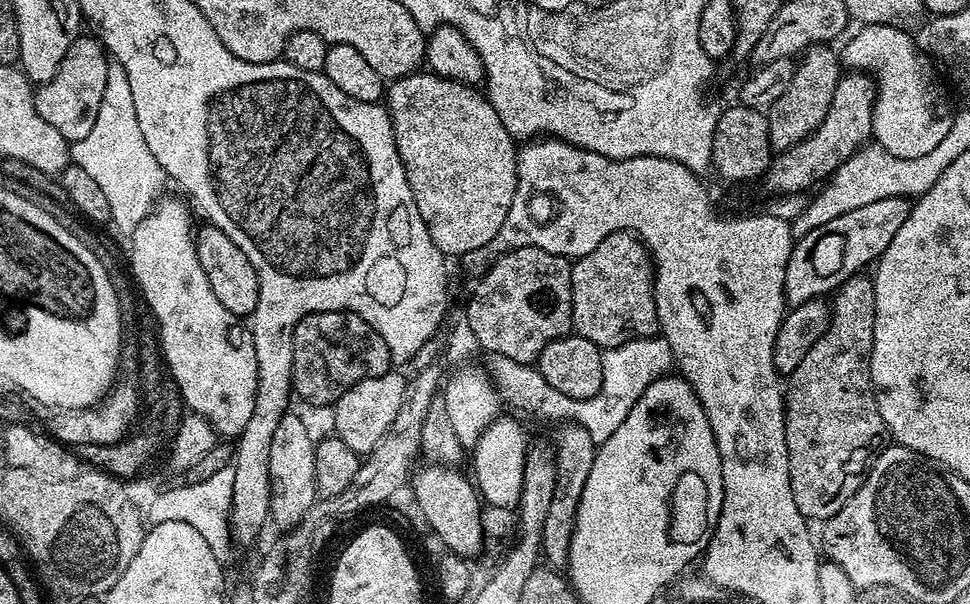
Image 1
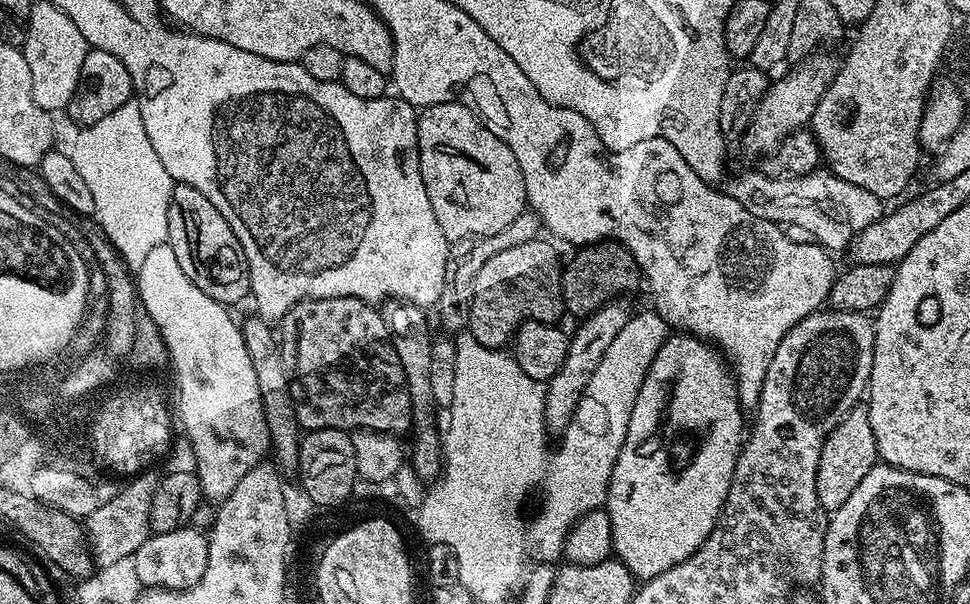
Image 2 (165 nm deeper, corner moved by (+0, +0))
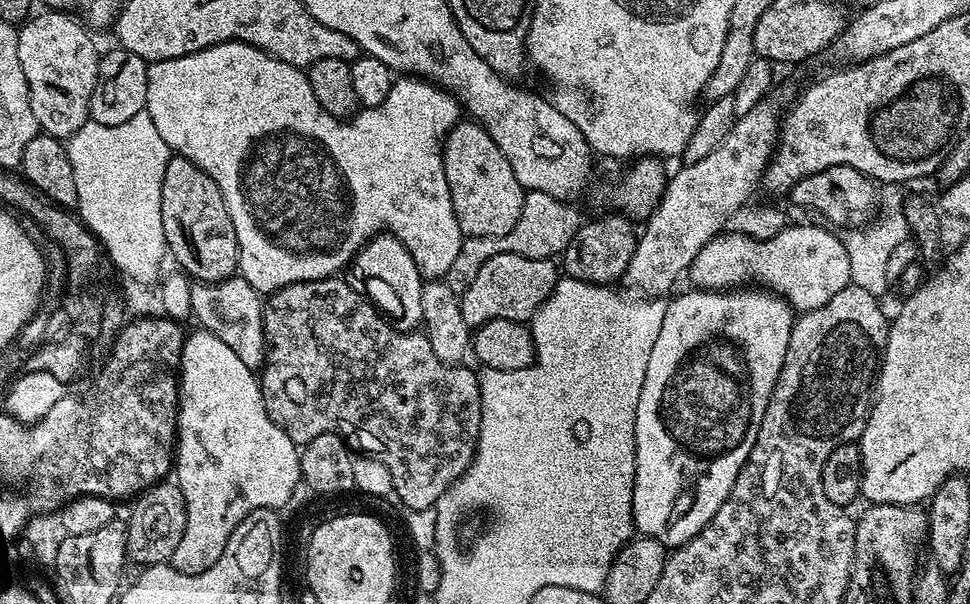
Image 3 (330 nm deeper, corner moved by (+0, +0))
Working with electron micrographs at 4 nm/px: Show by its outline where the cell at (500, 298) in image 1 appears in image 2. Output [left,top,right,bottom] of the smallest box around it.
[467,239,565,349]

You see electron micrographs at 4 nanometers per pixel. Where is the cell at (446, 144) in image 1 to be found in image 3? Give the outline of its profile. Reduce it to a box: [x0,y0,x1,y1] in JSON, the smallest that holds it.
[444,118,526,236]

